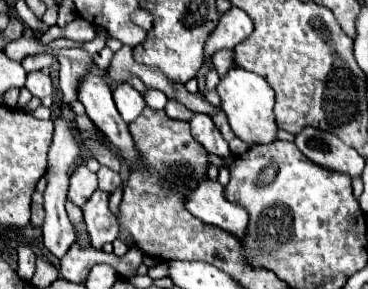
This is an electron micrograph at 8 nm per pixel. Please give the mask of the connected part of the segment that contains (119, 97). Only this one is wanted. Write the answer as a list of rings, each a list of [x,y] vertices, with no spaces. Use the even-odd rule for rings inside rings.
[[[120,84],[114,90],[114,102],[116,102],[118,112],[122,114],[122,118],[128,124],[134,122],[134,118],[138,118],[142,114],[142,110],[146,108],[146,102],[144,102],[142,94],[138,90],[134,90],[132,86],[128,86],[128,84]]]

